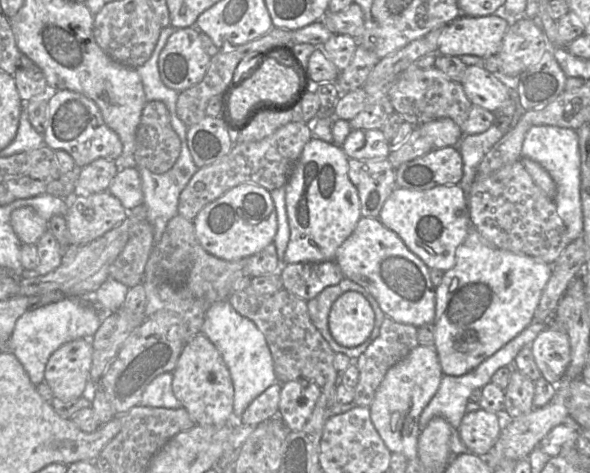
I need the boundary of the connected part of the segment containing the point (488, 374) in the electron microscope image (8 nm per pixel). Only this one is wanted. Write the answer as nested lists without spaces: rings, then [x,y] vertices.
[[[532,321],[532,323],[527,326],[520,334],[518,334],[514,339],[505,344],[492,356],[480,363],[472,371],[462,375],[462,376],[449,376],[443,375],[440,386],[430,400],[428,405],[422,411],[419,418],[419,430],[425,429],[429,421],[436,416],[444,418],[451,425],[451,438],[450,438],[450,451],[452,455],[459,455],[463,453],[471,453],[468,448],[463,444],[459,435],[458,427],[463,416],[466,414],[465,408],[469,401],[469,396],[475,389],[482,389],[486,384],[491,382],[491,378],[494,373],[501,367],[513,366],[514,359],[518,352],[524,347],[530,347],[534,339],[547,328],[547,323]]]

